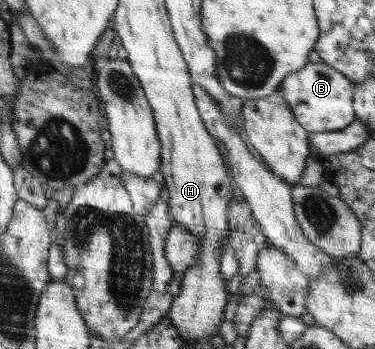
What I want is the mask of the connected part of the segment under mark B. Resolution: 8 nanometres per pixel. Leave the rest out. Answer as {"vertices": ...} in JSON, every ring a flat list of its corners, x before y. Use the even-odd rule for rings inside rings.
{"vertices":[[321,61,320,63,308,63,300,73,292,73,288,77,288,81,284,81,284,85,278,86,277,91,279,91,279,95,285,97,292,113,295,114,296,121,311,135,312,133,336,132,354,123,356,120,354,85,355,83,340,73,338,69,334,69,331,65,326,65]]}

